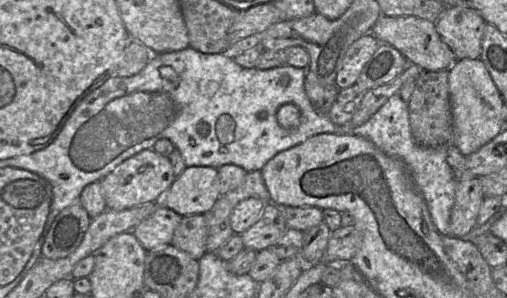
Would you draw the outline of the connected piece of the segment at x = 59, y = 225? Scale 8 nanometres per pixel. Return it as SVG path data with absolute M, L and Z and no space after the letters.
M80 201L63 209L54 219L45 238L43 257L58 260L71 255L83 241L91 219Z

